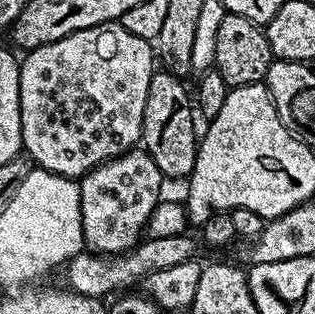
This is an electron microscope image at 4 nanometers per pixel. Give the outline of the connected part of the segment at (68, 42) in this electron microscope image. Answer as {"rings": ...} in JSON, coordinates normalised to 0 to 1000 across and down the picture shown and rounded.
{"rings":[[[384,70],[321,73],[254,92],[190,131],[127,143],[63,188],[63,398],[70,481],[111,535],[257,573],[298,532],[435,471],[451,436],[470,271],[495,223],[495,162],[479,127],[406,105]]]}

